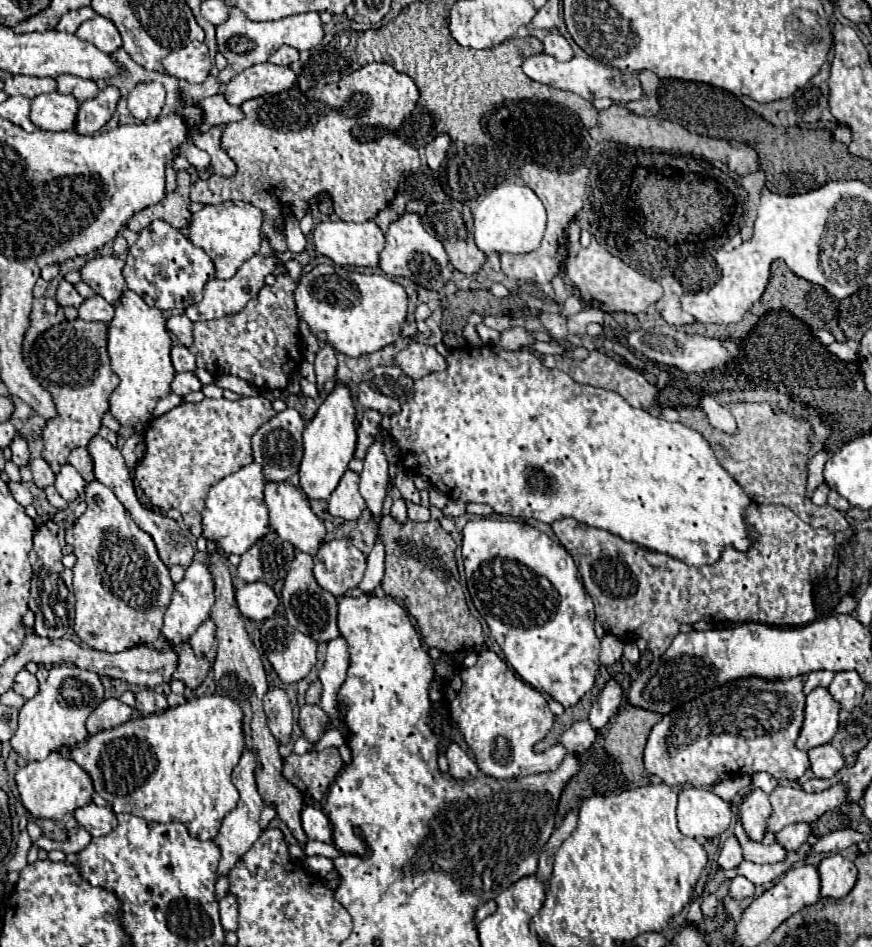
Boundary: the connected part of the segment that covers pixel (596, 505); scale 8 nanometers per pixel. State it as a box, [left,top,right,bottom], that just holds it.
[392,345,752,567]

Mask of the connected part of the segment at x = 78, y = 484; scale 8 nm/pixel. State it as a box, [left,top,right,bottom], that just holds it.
[54,465,86,501]

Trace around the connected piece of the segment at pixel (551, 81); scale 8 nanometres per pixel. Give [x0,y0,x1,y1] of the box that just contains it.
[522,53,646,103]

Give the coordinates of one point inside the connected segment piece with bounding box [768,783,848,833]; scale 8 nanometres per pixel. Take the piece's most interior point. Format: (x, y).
(791, 805)

